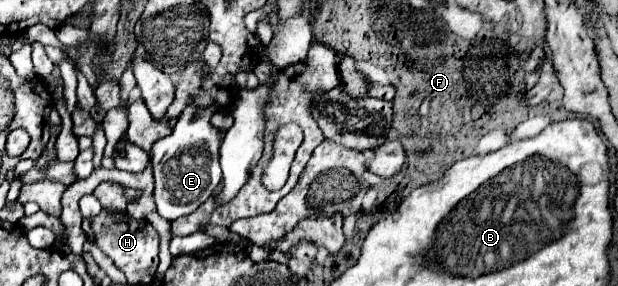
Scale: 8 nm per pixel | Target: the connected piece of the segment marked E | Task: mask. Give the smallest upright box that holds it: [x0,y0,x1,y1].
[152,100,224,212]

